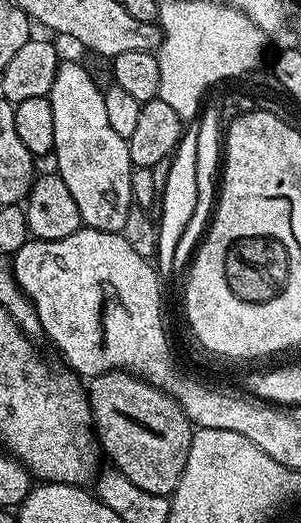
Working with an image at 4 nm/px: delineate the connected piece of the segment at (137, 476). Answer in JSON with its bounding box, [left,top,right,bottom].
[88,370,195,494]

